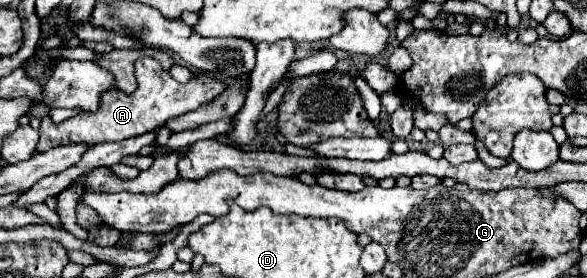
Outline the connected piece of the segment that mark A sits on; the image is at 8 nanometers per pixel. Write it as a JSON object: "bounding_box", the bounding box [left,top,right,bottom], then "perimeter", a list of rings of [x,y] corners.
{"bounding_box":[37,58,227,152],"perimeter":[[[139,58],[137,60],[137,90],[133,94],[125,94],[119,88],[111,88],[103,92],[99,108],[95,112],[81,112],[75,118],[69,118],[61,124],[55,124],[49,116],[41,120],[39,128],[39,146],[37,152],[51,150],[55,146],[67,144],[97,144],[97,142],[117,142],[129,136],[139,136],[145,132],[153,132],[163,126],[171,118],[179,118],[191,110],[197,110],[203,104],[213,102],[219,94],[225,92],[227,84],[209,74],[195,74],[187,84],[177,82],[169,72],[161,68],[155,58]]]}

